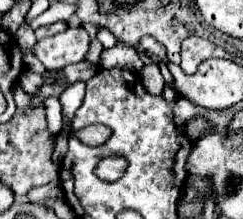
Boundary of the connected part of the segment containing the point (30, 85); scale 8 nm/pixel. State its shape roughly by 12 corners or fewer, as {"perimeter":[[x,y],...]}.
{"perimeter":[[31,70],[21,74],[21,86],[25,92],[35,92],[45,84],[41,74]]}

